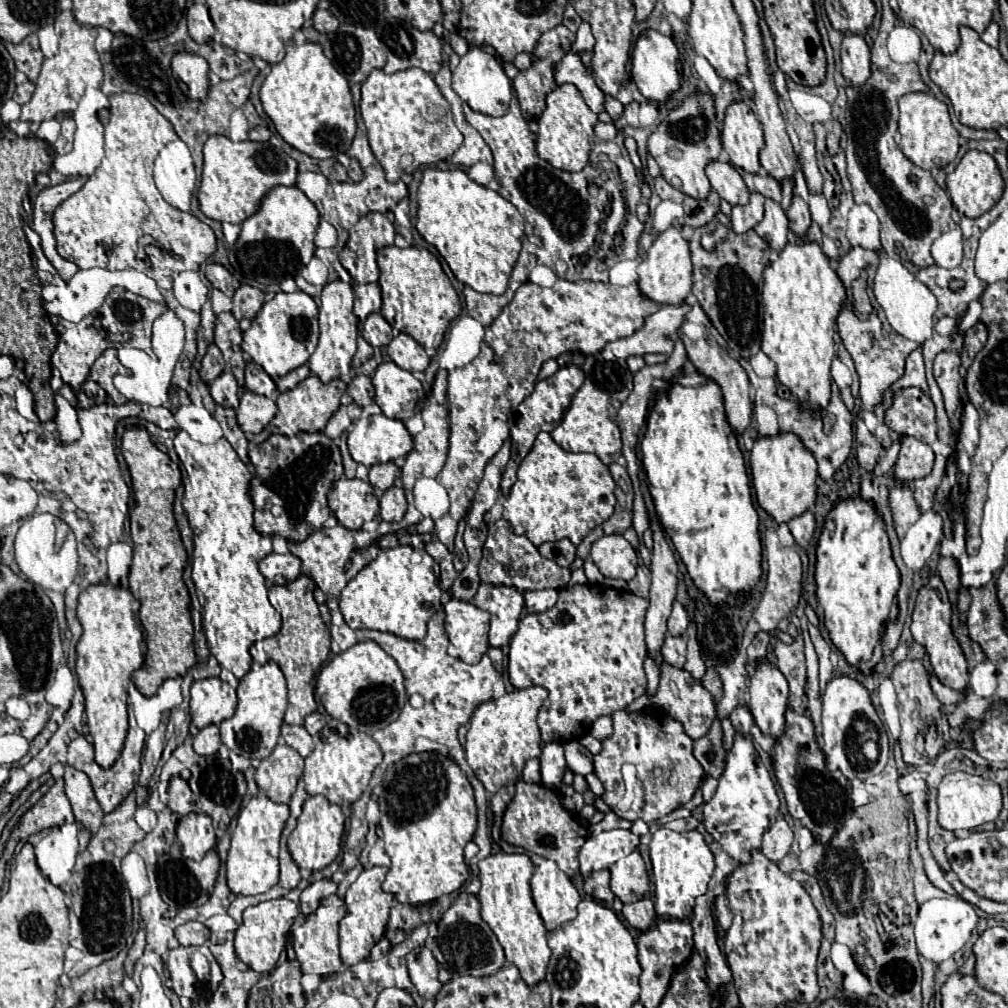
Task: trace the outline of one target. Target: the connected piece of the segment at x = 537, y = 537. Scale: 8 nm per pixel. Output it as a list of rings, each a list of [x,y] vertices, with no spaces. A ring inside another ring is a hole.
[[[540,433],[534,441],[534,447],[524,457],[524,461],[518,467],[516,483],[512,485],[510,493],[504,501],[504,513],[502,517],[512,525],[512,531],[516,535],[528,537],[536,547],[540,547],[546,541],[558,541],[558,539],[570,539],[574,545],[580,545],[580,541],[598,525],[602,525],[614,511],[614,479],[608,471],[608,467],[594,455],[594,453],[570,453],[564,451],[560,445],[554,443],[550,433]]]

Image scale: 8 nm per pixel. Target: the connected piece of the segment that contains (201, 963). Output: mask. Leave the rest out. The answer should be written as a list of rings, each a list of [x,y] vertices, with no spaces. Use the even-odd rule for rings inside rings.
[[[178,945],[176,949],[170,949],[166,957],[166,969],[172,979],[172,991],[178,997],[188,997],[192,1003],[206,1003],[222,981],[220,965],[206,945],[200,945],[200,947]]]

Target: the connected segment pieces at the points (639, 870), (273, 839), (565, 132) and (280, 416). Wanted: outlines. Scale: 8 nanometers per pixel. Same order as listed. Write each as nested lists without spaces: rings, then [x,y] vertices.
[[[638,851],[614,863],[610,873],[612,873],[610,889],[622,903],[634,903],[642,899],[650,889],[650,877]]]
[[[264,793],[252,797],[250,803],[240,811],[236,829],[232,831],[232,843],[226,861],[230,891],[236,895],[258,895],[266,893],[278,883],[278,845],[288,815],[288,805],[274,803]]]
[[[558,85],[554,91],[548,93],[546,109],[538,119],[538,139],[536,139],[538,155],[556,169],[582,171],[588,163],[590,149],[596,141],[592,129],[596,121],[598,115],[590,111],[590,107],[582,99],[582,93],[574,85]]]
[[[310,375],[308,379],[304,379],[302,383],[298,383],[294,389],[280,393],[276,405],[278,405],[278,413],[272,419],[272,425],[278,429],[278,433],[292,437],[300,431],[324,431],[328,419],[332,417],[332,413],[340,407],[340,397],[344,395],[346,383],[342,379],[332,379],[330,383],[322,383],[316,375]]]

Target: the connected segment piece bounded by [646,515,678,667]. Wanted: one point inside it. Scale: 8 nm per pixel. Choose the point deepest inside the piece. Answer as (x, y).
(664, 568)

